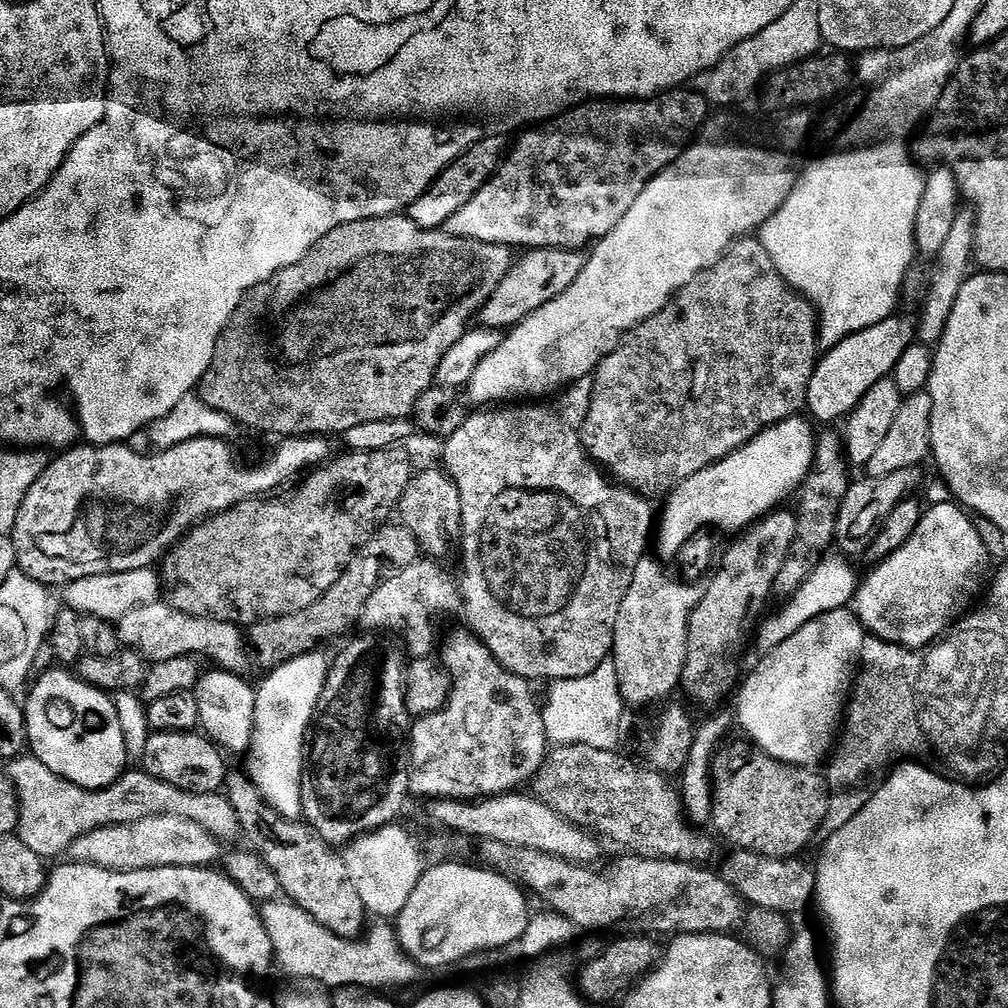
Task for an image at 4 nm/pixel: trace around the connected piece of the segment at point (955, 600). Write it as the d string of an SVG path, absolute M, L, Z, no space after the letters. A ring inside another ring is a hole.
M951 503L927 509L909 540L859 581L854 611L875 639L923 650L973 607L972 599L980 592L990 557L972 524L973 517L959 503Z

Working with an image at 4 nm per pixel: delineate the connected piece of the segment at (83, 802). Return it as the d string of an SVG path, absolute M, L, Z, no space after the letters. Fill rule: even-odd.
M31 754L21 755L11 761L6 771L12 779L12 785L16 787L16 796L20 799L20 840L26 842L26 846L30 846L34 854L45 858L63 857L79 836L88 834L95 828L104 828L107 824L129 824L138 822L138 818L143 816L158 814L190 818L190 822L198 822L198 826L202 826L221 842L241 835L238 814L227 795L220 792L187 792L165 780L154 778L143 770L125 771L109 788L93 789L80 788L70 780L63 780Z

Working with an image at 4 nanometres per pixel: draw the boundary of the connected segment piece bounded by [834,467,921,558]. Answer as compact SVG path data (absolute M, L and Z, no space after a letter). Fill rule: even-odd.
M919 467L895 470L894 474L885 477L868 476L857 482L849 483L846 494L842 498L842 506L838 510L836 522L835 547L841 548L843 555L848 558L865 551L866 541L873 535L874 530L883 525L888 515L899 503L909 499L920 488ZM865 539L865 540L864 540Z

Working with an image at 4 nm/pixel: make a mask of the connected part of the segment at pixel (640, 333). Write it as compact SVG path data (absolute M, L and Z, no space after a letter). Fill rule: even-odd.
M756 238L736 241L729 248L724 259L717 262L714 272L715 275L717 274L717 282L720 283L720 289L716 292L716 304L720 308L728 308L708 317L708 279L710 276L708 272L698 274L669 300L668 305L657 316L652 316L627 333L620 342L624 344L617 343L600 361L600 365L594 373L592 401L585 415L582 429L585 449L597 464L606 469L607 475L613 481L619 482L623 487L639 493L645 498L660 495L663 497L665 493L675 488L677 484L681 484L686 478L698 474L698 470L706 470L706 466L726 458L734 450L741 448L743 444L751 442L759 432L765 432L778 422L797 415L806 404L808 379L812 376L812 369L816 367L818 359L818 313L812 301L801 296L799 292L789 289L788 283L778 274L770 254L766 254L766 250Z

